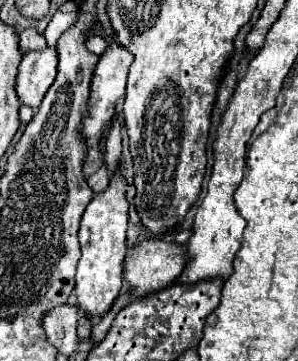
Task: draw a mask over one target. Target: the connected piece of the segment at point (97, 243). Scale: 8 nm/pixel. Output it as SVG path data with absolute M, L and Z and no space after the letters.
M117 170L111 176L109 188L105 192L99 192L93 196L89 206L83 212L81 228L79 228L79 242L81 242L81 260L75 274L75 292L77 292L77 304L89 318L101 318L105 316L113 302L119 296L119 290L123 286L123 260L127 256L125 246L125 232L129 226L129 202L125 198L125 178L121 170Z

